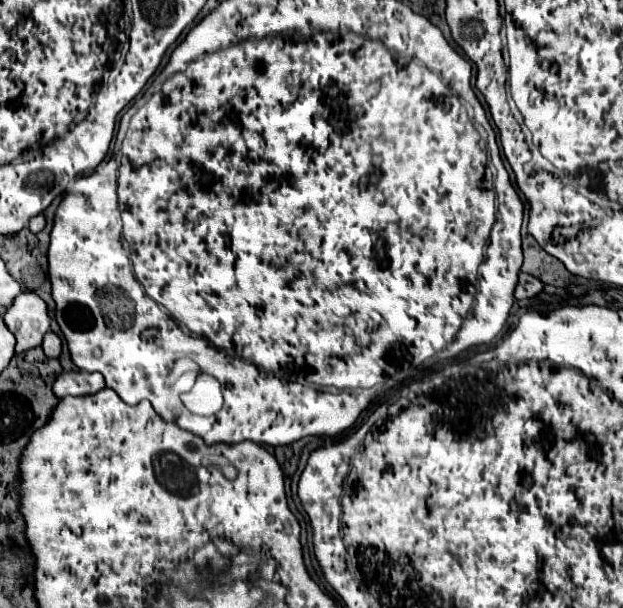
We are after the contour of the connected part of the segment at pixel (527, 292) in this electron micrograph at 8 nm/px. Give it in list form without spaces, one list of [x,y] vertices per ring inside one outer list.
[[[520,274],[520,280],[518,280],[518,286],[516,286],[514,296],[516,296],[518,300],[534,298],[536,294],[542,292],[542,288],[544,288],[544,284],[542,284],[538,278],[534,278],[534,276],[530,276],[530,274]]]

